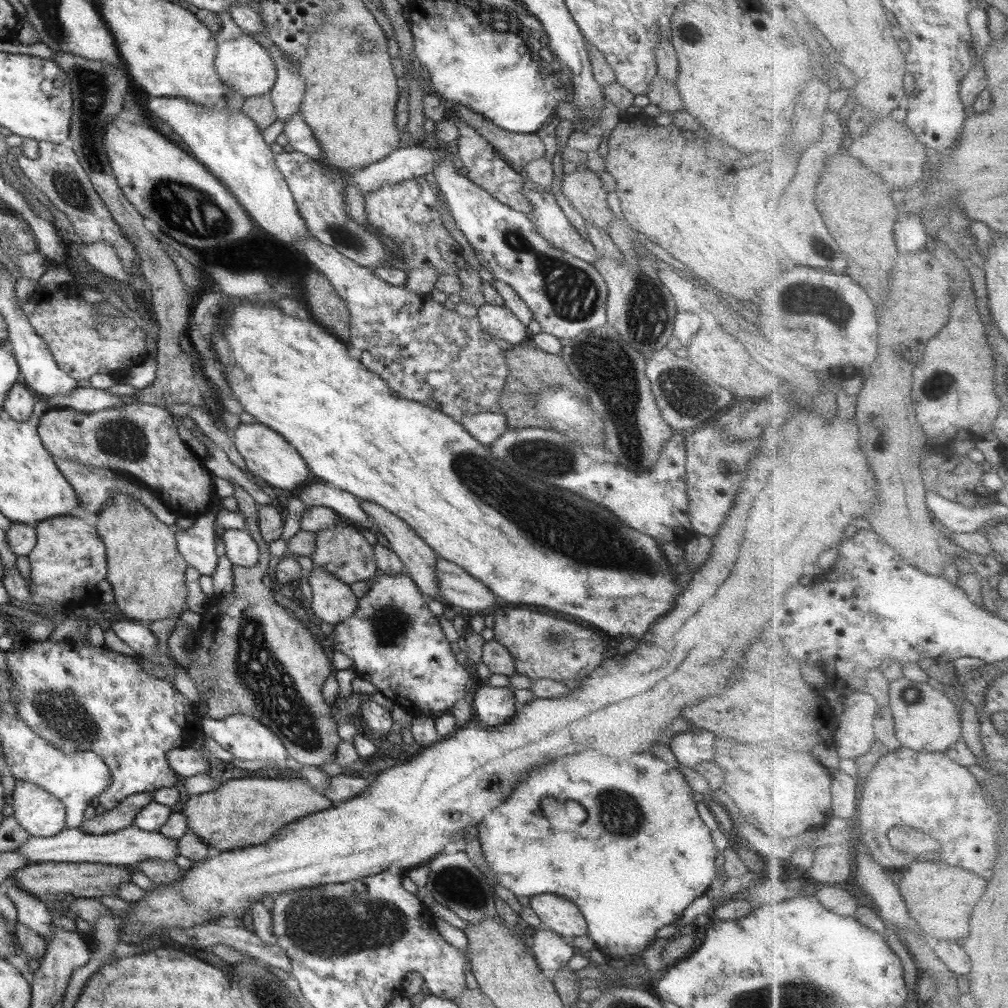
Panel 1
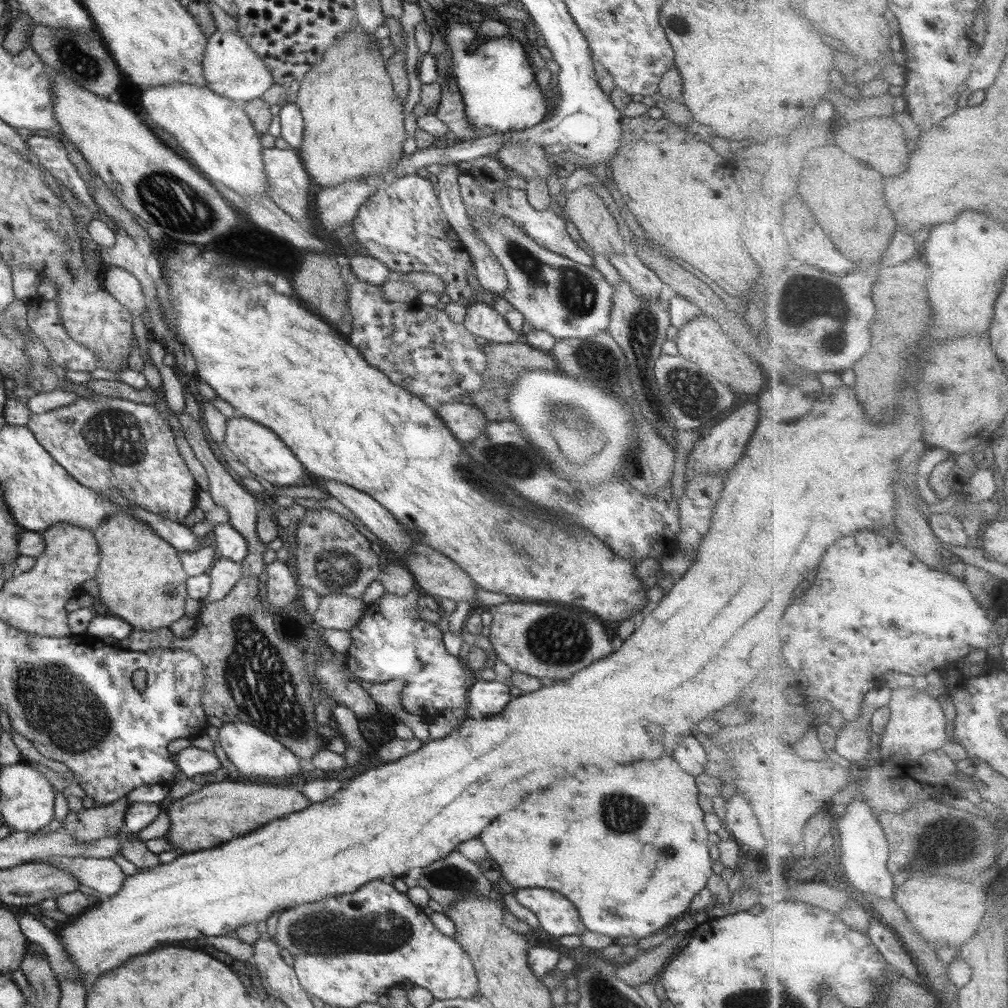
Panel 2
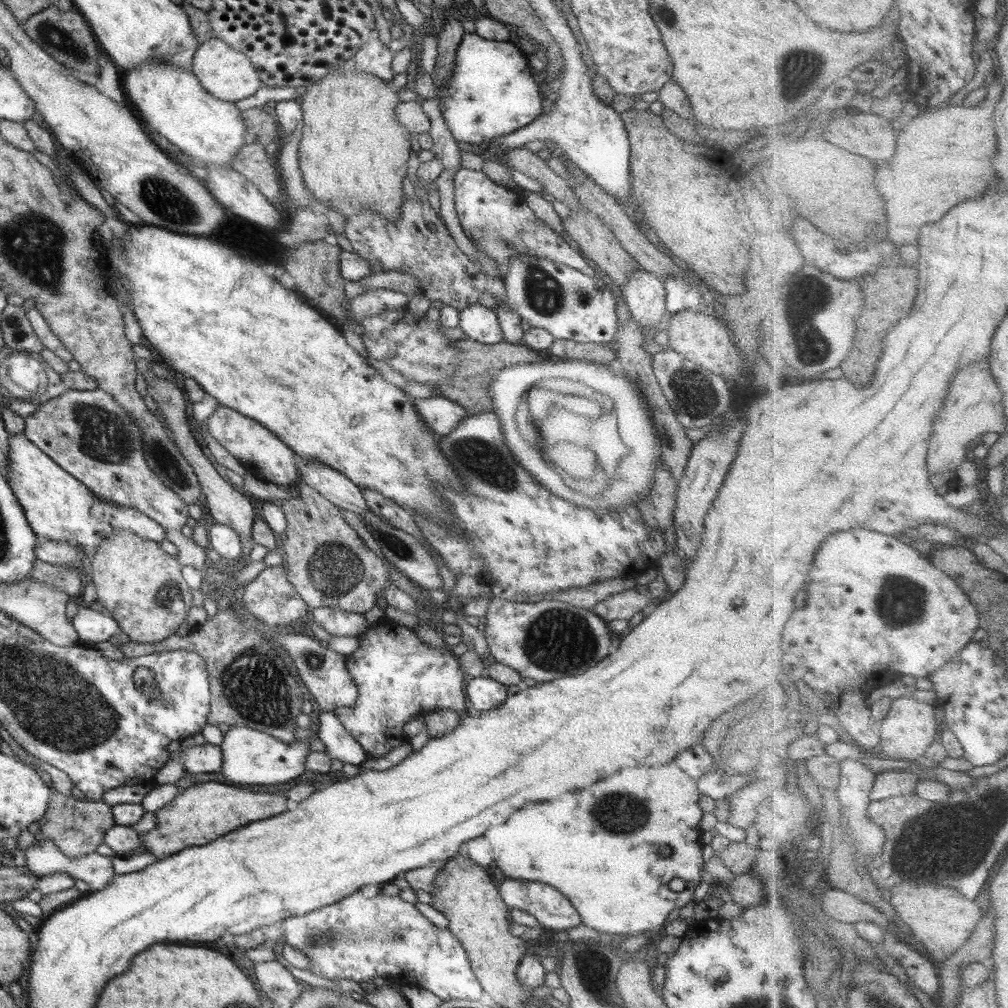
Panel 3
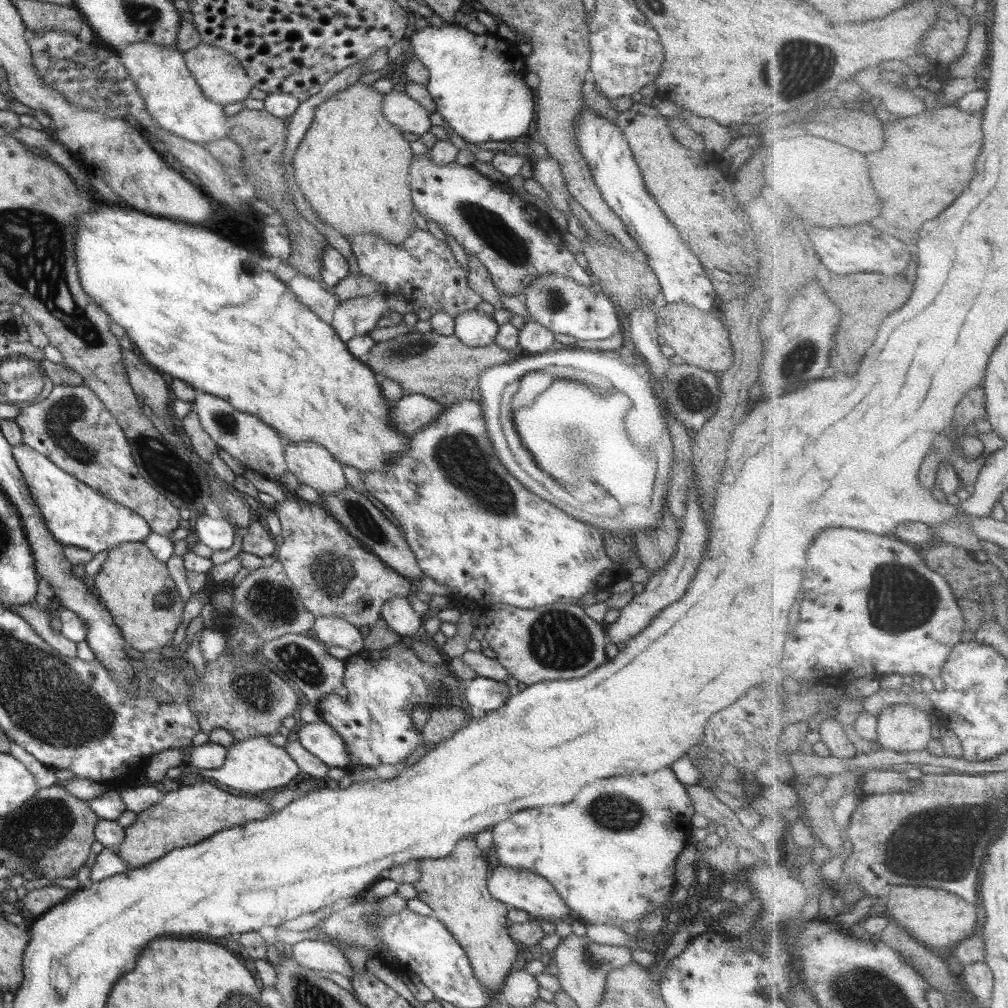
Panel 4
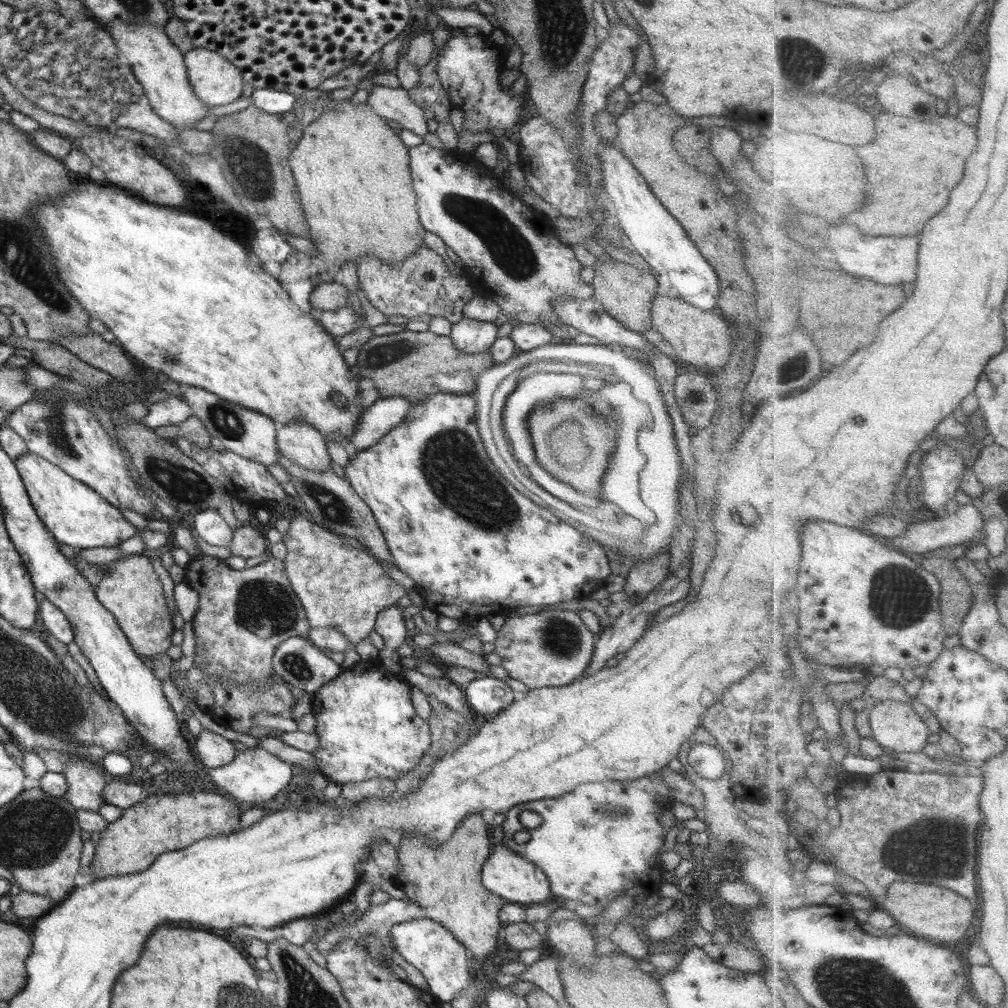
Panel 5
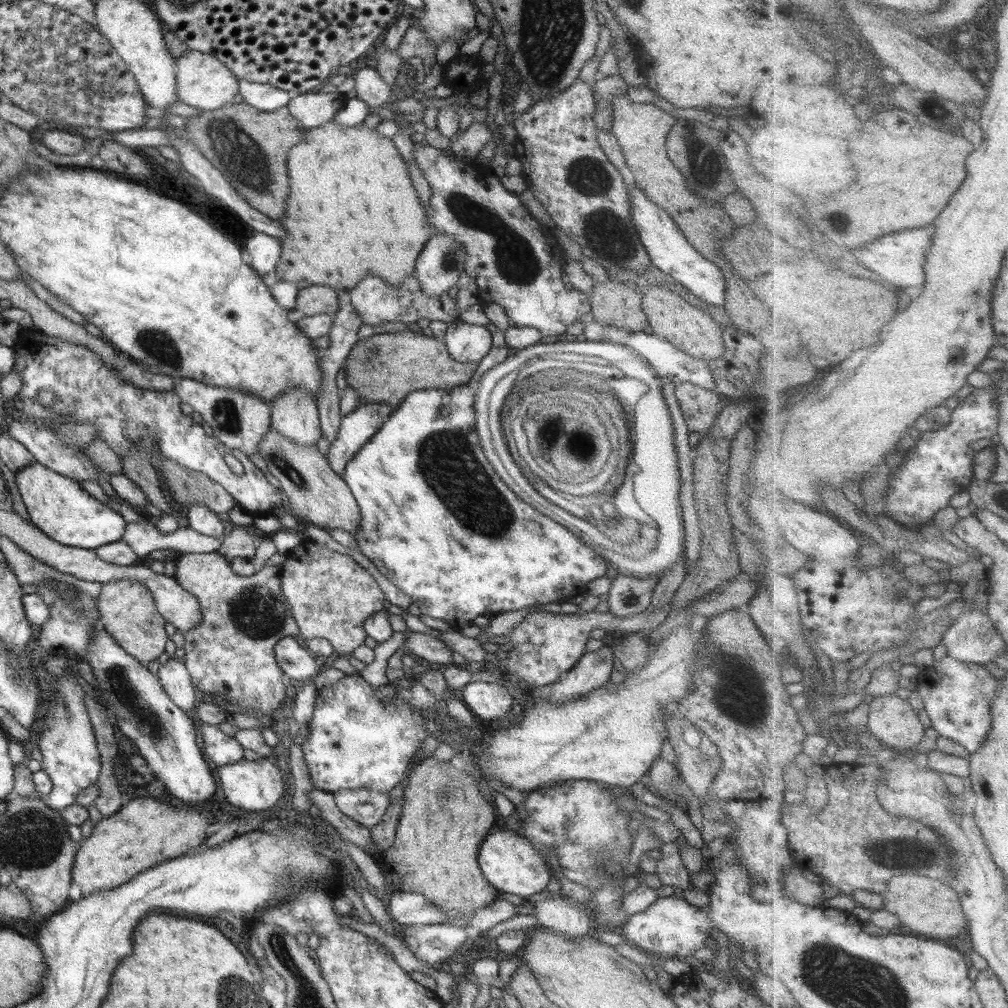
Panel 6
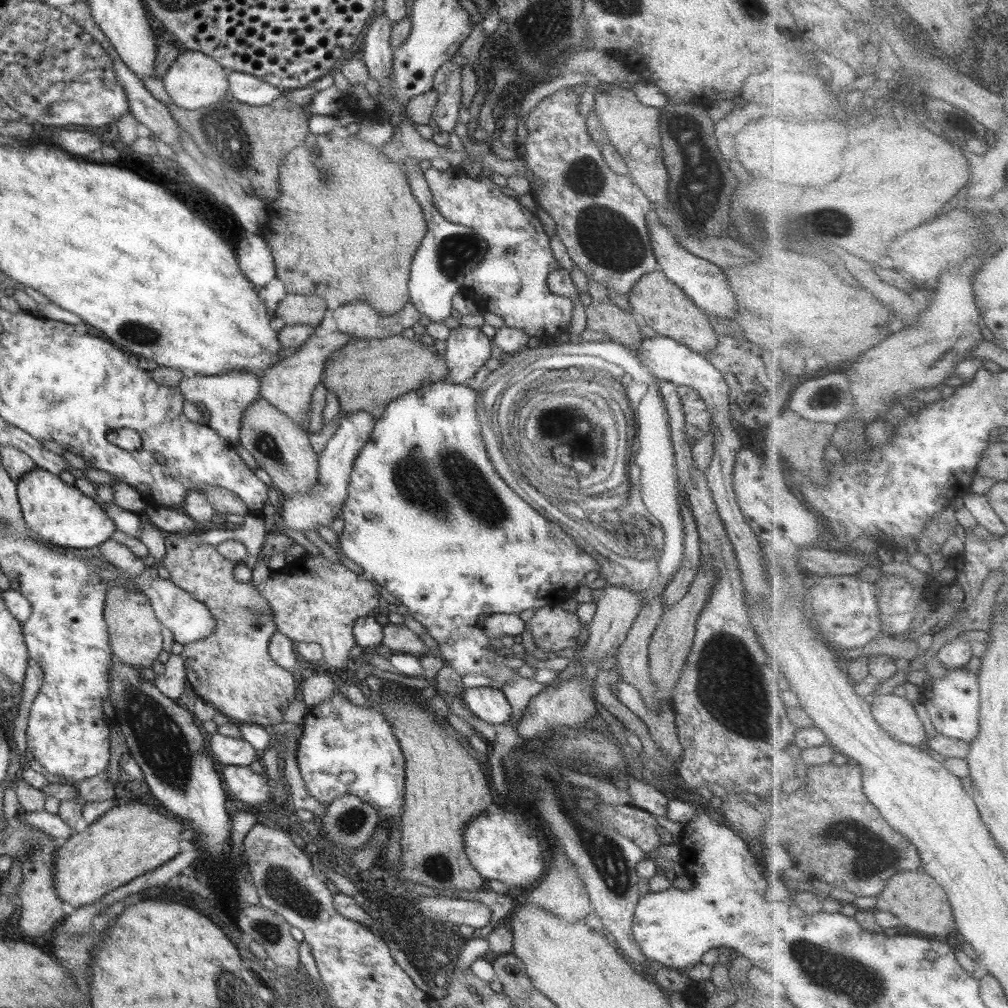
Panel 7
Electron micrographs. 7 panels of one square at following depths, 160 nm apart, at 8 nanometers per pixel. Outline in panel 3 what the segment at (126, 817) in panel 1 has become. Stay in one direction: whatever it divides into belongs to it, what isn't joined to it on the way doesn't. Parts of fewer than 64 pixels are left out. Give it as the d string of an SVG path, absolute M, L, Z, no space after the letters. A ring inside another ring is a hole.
M56 790L51 792L48 808L36 823L39 824L39 831L35 834L34 844L44 844L51 840L60 852L70 858L96 852L96 848L104 842L104 833L115 825L111 806L104 801L76 799Z

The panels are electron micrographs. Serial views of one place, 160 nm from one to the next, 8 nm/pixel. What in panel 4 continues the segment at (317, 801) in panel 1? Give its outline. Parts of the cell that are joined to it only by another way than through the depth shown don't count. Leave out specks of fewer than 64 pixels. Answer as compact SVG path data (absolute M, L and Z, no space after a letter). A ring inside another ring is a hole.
M214 784L182 786L165 794L158 804L137 813L135 823L125 828L125 837L115 853L129 866L138 868L158 860L175 848L189 847L206 840L215 832L226 830L253 820L262 820L272 814L268 802L260 798L232 796Z

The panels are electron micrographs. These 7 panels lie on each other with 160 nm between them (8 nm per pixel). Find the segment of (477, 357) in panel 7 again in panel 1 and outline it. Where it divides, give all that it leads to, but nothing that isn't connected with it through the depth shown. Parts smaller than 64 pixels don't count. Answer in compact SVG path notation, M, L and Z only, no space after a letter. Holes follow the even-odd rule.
M489 303L480 304L476 317L488 334L497 339L506 340L510 344L522 344L522 340L529 334L526 333L527 325L506 306Z

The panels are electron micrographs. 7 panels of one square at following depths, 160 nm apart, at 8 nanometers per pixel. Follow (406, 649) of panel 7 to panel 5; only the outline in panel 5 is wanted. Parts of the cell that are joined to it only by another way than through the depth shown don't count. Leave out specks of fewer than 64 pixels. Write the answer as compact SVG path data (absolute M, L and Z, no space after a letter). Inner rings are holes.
M439 642L430 646L430 652L448 666L460 666L469 670L472 670L482 677L489 677L490 670L484 656L478 656L464 650L461 646L456 644L448 644L448 642Z

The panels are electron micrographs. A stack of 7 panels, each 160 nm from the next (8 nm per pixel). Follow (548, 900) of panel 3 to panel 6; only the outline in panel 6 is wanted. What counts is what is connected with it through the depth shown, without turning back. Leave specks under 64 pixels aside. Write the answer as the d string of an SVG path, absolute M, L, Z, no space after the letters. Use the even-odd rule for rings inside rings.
M501 822L485 836L477 852L482 875L500 893L509 892L524 899L539 894L550 882L550 868L546 859L535 850L532 843L518 831L504 827Z

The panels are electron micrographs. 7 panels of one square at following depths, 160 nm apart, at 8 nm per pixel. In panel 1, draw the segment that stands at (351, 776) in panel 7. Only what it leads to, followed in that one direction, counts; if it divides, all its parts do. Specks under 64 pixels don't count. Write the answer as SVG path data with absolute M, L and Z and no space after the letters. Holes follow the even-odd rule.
M406 571L400 574L391 574L390 576L383 574L374 578L370 591L368 591L365 597L358 599L358 608L354 611L351 618L334 624L334 649L342 652L342 654L352 660L352 663L354 663L353 670L357 677L370 681L377 688L377 697L385 702L400 705L413 718L420 717L421 715L438 718L444 713L449 712L460 700L466 698L466 686L470 684L473 672L468 665L462 666L462 664L458 664L456 661L455 653L450 648L450 642L442 632L439 619L428 609L429 600L430 598L428 596L420 592L420 589L415 585L415 582L409 577Z

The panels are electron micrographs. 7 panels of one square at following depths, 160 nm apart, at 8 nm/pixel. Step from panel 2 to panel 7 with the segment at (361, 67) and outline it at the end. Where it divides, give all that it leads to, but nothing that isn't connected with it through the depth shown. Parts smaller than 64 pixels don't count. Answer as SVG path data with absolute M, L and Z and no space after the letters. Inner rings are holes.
M309 132L303 143L288 152L288 155L284 157L279 174L280 196L276 198L274 204L266 206L270 219L266 229L262 230L260 235L265 238L268 246L271 247L275 273L285 284L286 293L303 296L316 295L326 301L328 308L334 311L339 307L358 301L366 301L366 303L372 305L376 312L380 313L380 316L394 315L402 310L402 307L409 302L408 281L411 262L416 249L427 234L427 221L418 200L412 194L402 164L388 161L388 157L382 155L381 147L364 140L358 140L355 134L330 132L316 135Z

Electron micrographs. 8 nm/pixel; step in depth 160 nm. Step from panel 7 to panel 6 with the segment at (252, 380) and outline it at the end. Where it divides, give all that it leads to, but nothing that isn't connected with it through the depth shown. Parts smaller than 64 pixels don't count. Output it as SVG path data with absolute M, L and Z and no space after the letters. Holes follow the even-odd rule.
M176 378L173 390L182 403L189 404L202 416L215 439L224 446L246 455L257 453L258 444L271 425L271 405L263 398L237 388L212 386L189 378Z

